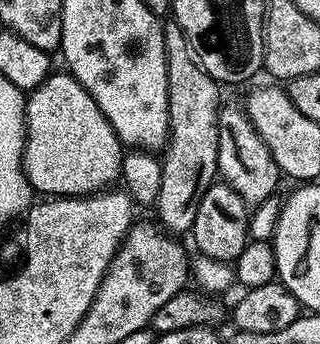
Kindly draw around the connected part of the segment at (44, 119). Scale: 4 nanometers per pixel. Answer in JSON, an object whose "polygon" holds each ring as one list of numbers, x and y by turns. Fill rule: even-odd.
{"polygon":[[60,70,47,77,40,82,38,88,30,89,27,96,27,141,23,147,23,172,27,175,27,181,31,183,32,189,36,193,42,194,47,198,58,198,60,196,90,196,96,192,102,192,108,186,120,179,123,171,123,158,125,155,125,145,119,139,118,134,113,130,113,126,109,122,109,118,105,118,105,114,101,114,101,106,97,106,97,102,93,102,93,98,89,94,89,90,85,90,85,86,81,86,81,82,77,82,66,71]]}

